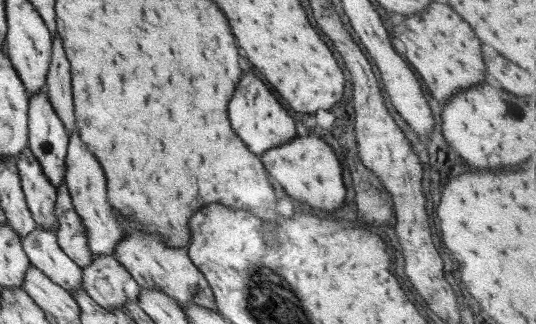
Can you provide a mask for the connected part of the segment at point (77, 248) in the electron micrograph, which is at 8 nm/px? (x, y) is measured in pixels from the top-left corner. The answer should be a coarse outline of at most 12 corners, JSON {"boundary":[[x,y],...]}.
{"boundary":[[63,181],[56,188],[55,232],[81,268],[93,260],[87,231]]}

